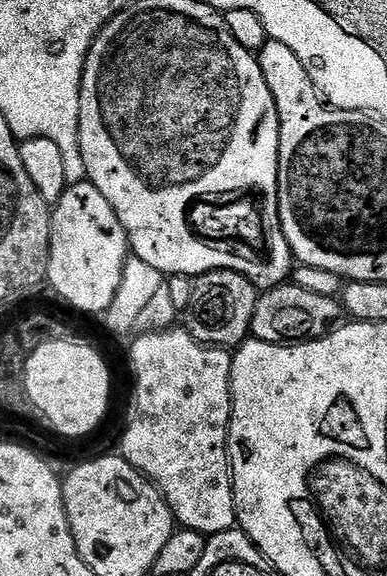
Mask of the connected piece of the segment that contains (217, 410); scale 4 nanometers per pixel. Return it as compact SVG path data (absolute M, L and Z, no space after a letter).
M186 329L177 330L148 331L136 334L130 340L135 396L127 411L121 457L162 493L180 528L210 537L237 523L231 460L227 458L227 434L231 428L232 352L198 343Z

